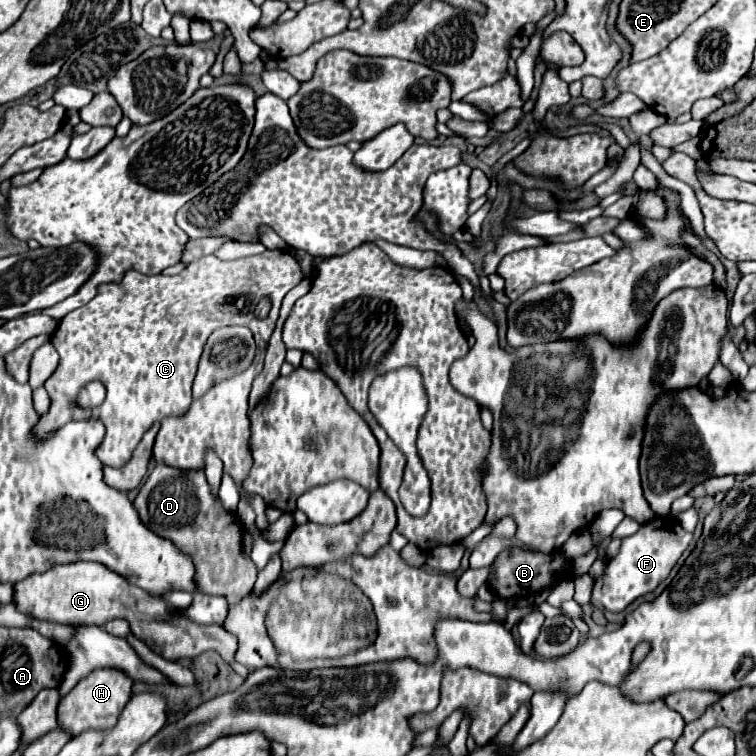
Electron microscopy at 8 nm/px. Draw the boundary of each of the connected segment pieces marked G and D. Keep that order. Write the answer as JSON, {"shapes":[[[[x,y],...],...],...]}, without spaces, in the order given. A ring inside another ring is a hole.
{"shapes":[[[[77,561],[77,563],[67,563],[67,565],[55,565],[45,573],[33,573],[29,577],[25,577],[23,581],[15,583],[15,607],[21,613],[27,613],[35,619],[45,619],[45,621],[53,621],[53,623],[79,623],[79,625],[105,625],[111,619],[129,619],[129,627],[131,633],[141,639],[149,649],[153,649],[155,653],[159,653],[161,657],[169,659],[169,661],[177,661],[177,659],[193,659],[197,655],[201,655],[203,651],[217,651],[227,663],[233,661],[233,653],[237,651],[237,639],[223,631],[221,625],[209,625],[209,627],[201,627],[199,623],[193,623],[191,619],[173,619],[169,615],[169,609],[173,609],[163,597],[157,595],[149,595],[147,591],[141,591],[139,587],[133,587],[129,581],[121,579],[121,575],[105,569],[101,563],[89,563],[89,561]]],[[[157,465],[141,485],[135,509],[153,533],[171,539],[193,559],[197,569],[195,581],[201,593],[225,595],[227,603],[235,605],[253,591],[257,567],[243,555],[243,525],[239,517],[225,511],[219,497],[211,493],[203,469],[181,471],[169,465]]]]}

